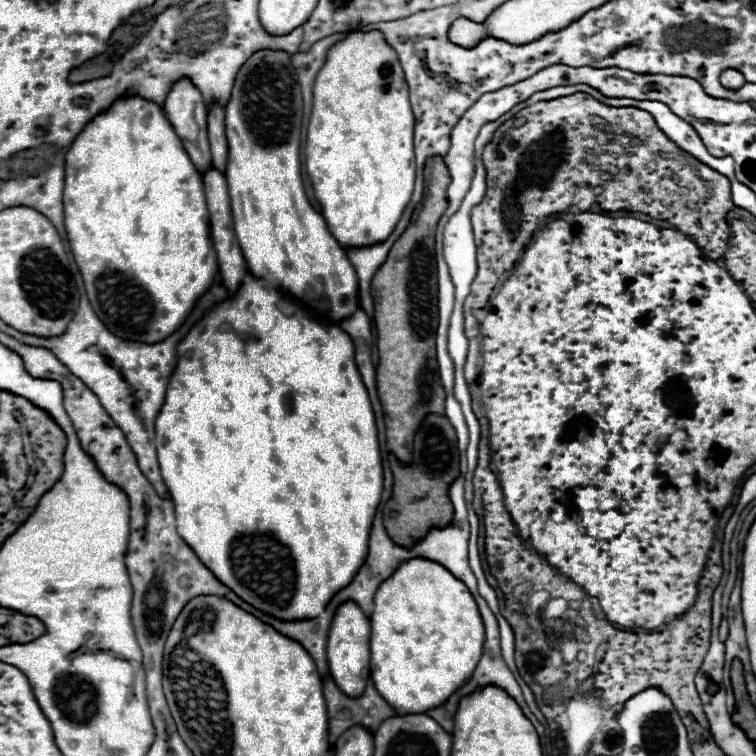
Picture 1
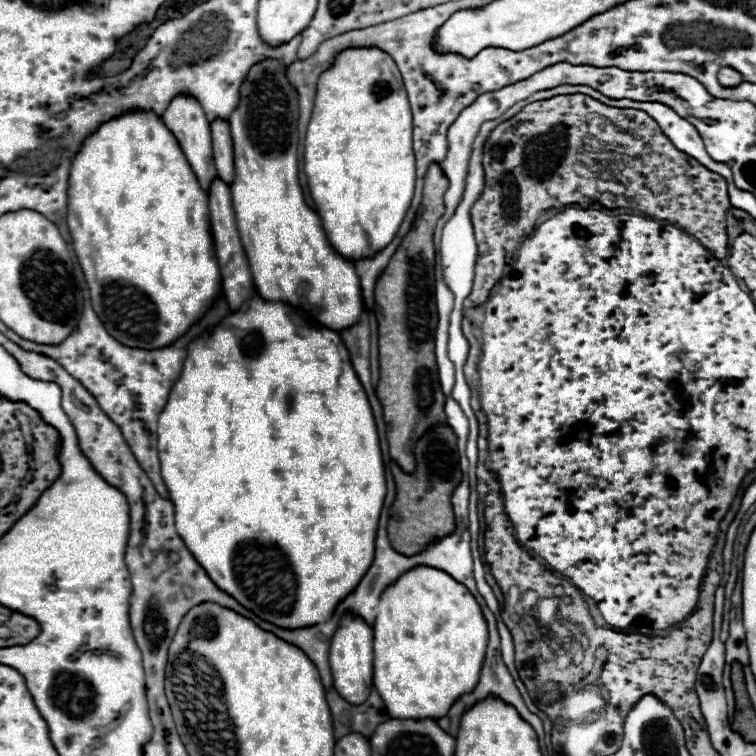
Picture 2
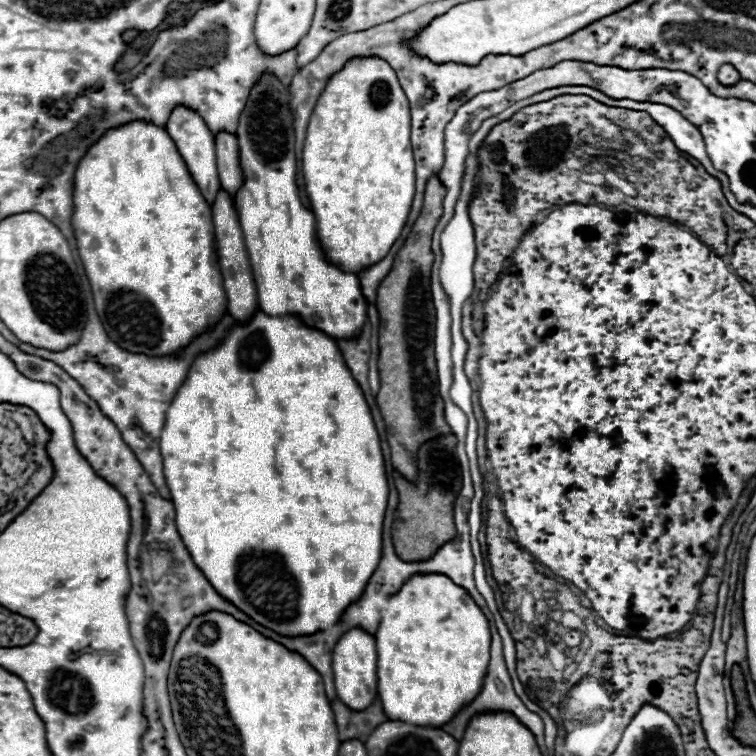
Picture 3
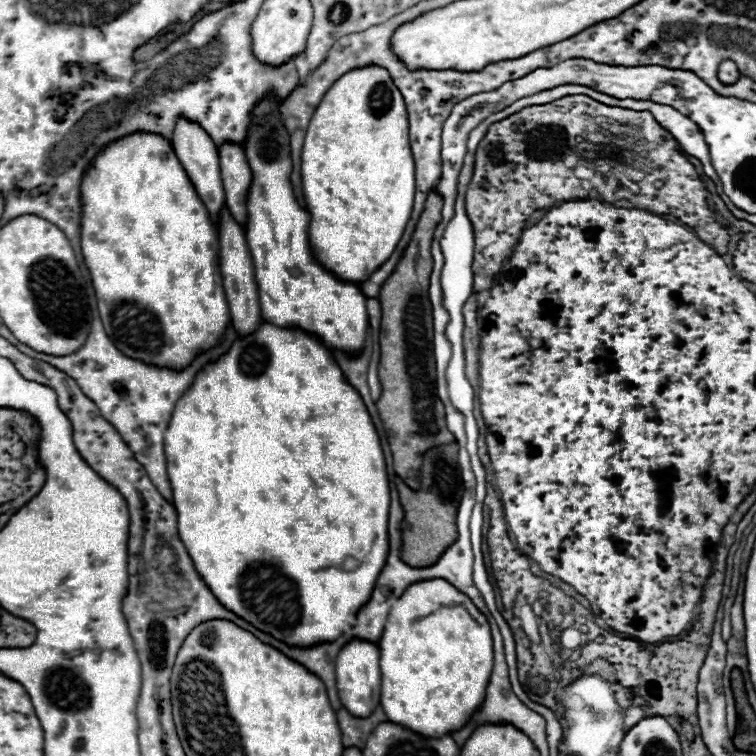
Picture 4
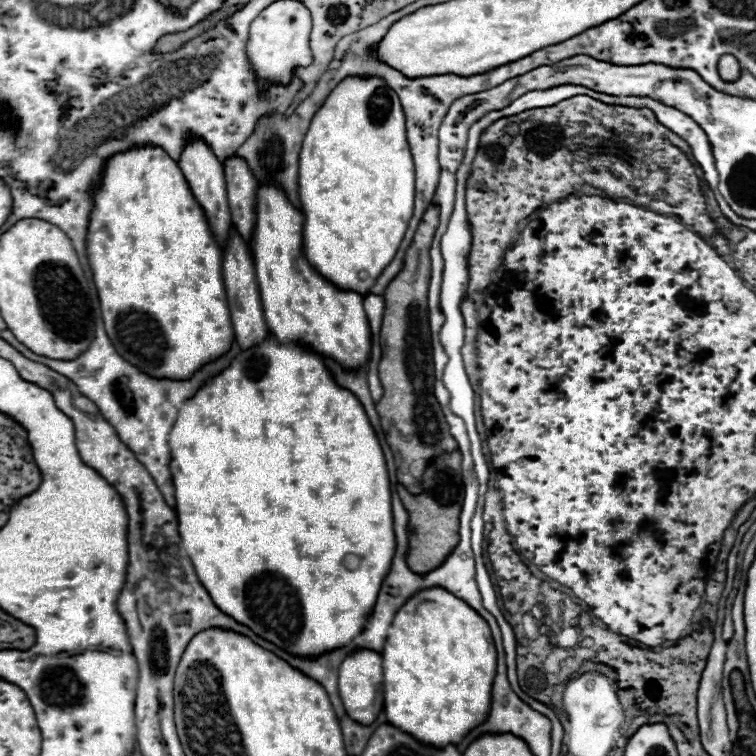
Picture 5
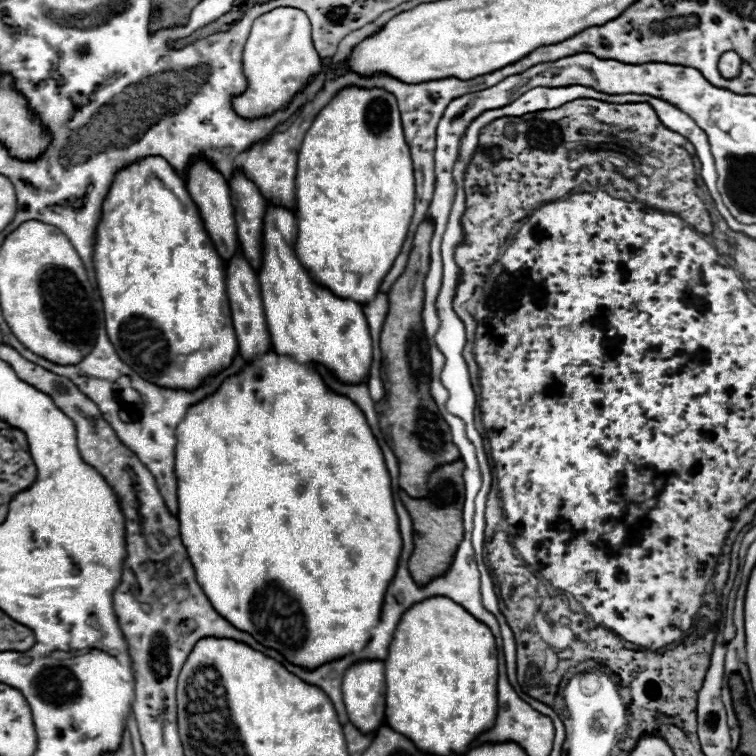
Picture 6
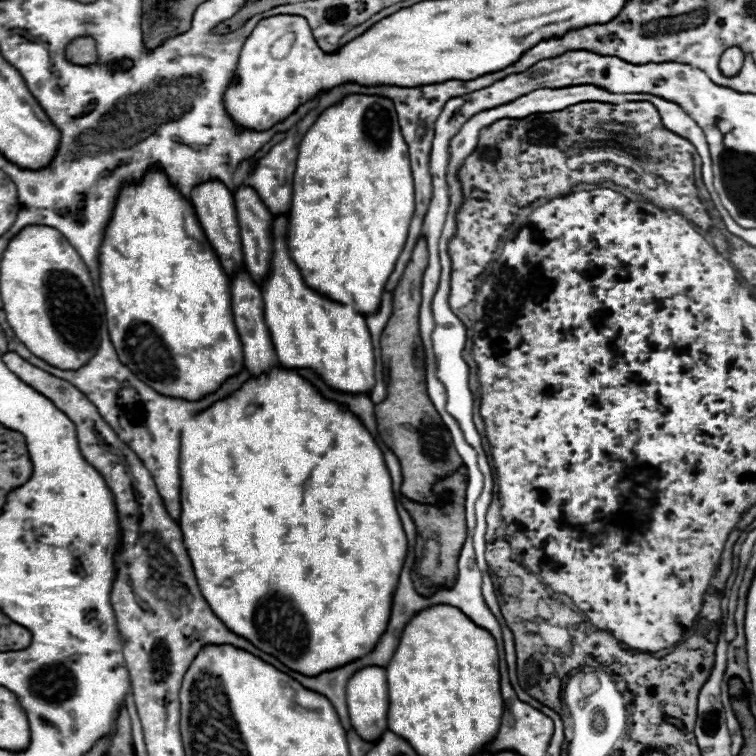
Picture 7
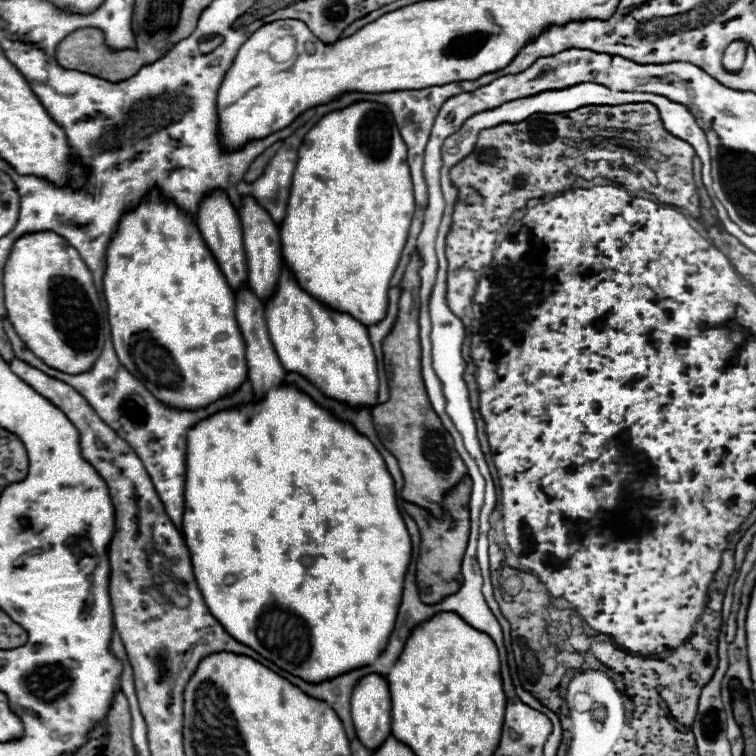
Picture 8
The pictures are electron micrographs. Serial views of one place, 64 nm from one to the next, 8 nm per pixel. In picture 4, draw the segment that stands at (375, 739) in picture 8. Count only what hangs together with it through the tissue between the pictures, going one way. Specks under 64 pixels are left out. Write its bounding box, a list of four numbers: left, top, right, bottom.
[336,638,380,716]

